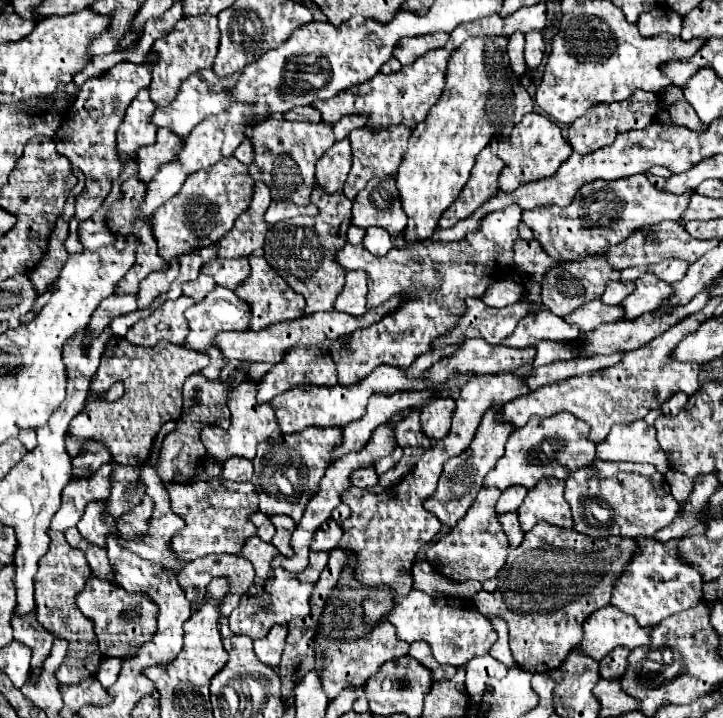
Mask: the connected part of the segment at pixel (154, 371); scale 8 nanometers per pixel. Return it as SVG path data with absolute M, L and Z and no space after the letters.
M112 336L106 344L100 366L92 376L90 392L104 394L114 382L122 382L126 392L116 402L92 402L92 398L88 398L82 412L74 418L74 426L70 426L70 438L74 442L100 440L108 448L112 462L116 460L116 464L122 466L128 464L134 468L142 468L150 458L150 448L160 426L168 420L178 420L182 416L184 380L190 374L206 368L208 360L208 354L186 346L170 344L168 340L160 340L152 348L138 348L120 336Z

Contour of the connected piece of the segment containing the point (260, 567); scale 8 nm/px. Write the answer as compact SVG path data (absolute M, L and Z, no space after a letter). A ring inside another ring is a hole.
M250 536L250 538L244 542L242 550L238 552L238 556L242 556L242 558L246 558L246 560L252 562L256 574L258 574L262 580L268 578L268 572L270 572L270 568L272 568L270 562L272 562L272 558L274 558L276 554L278 554L278 552L274 552L274 546L258 540L258 536Z

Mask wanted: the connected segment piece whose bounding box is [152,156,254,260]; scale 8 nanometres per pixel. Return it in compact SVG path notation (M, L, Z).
M234 156L220 160L208 170L190 174L178 196L172 196L166 204L162 204L152 218L152 236L158 242L158 254L164 260L172 260L204 246L218 244L234 226L234 220L250 206L252 188L254 180L250 180L248 168Z

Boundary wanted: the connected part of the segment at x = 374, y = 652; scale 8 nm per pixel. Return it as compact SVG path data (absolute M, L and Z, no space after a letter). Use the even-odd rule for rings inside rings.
M384 620L378 622L366 636L362 638L350 638L350 640L334 640L330 642L330 646L326 650L322 650L324 656L324 670L320 672L320 682L322 688L328 696L328 702L332 702L342 690L344 686L352 686L352 688L360 688L366 684L366 680L388 660L392 658L400 658L408 654L410 644L402 642L396 638L396 628Z

